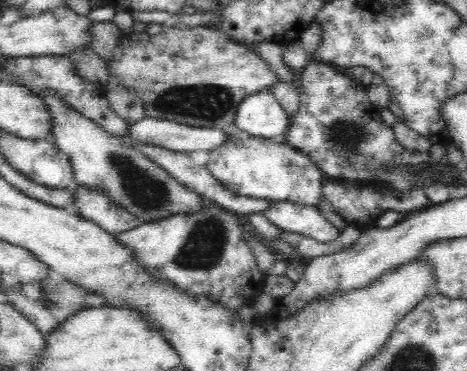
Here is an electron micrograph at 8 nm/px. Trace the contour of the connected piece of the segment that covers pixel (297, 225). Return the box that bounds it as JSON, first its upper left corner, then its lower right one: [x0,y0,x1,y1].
[264,201,340,244]

